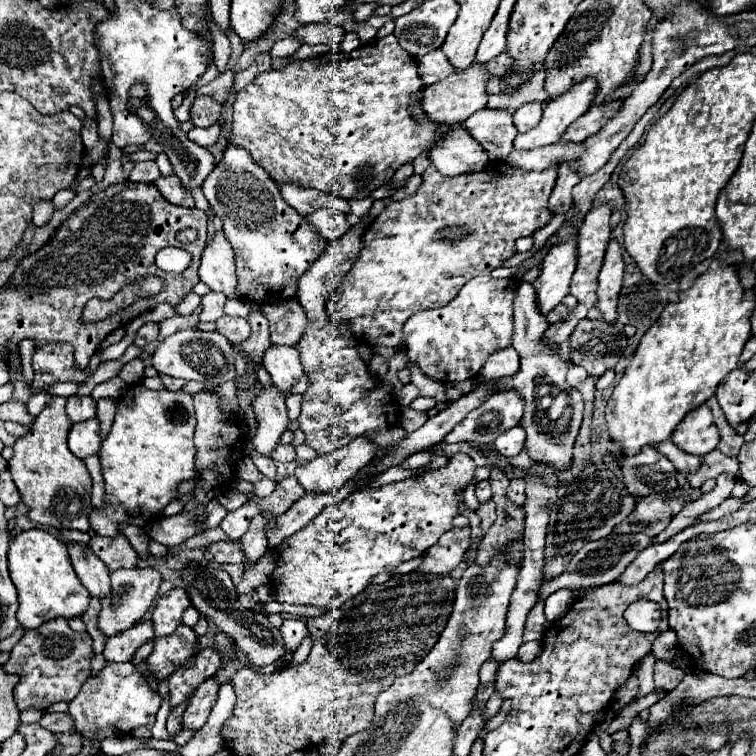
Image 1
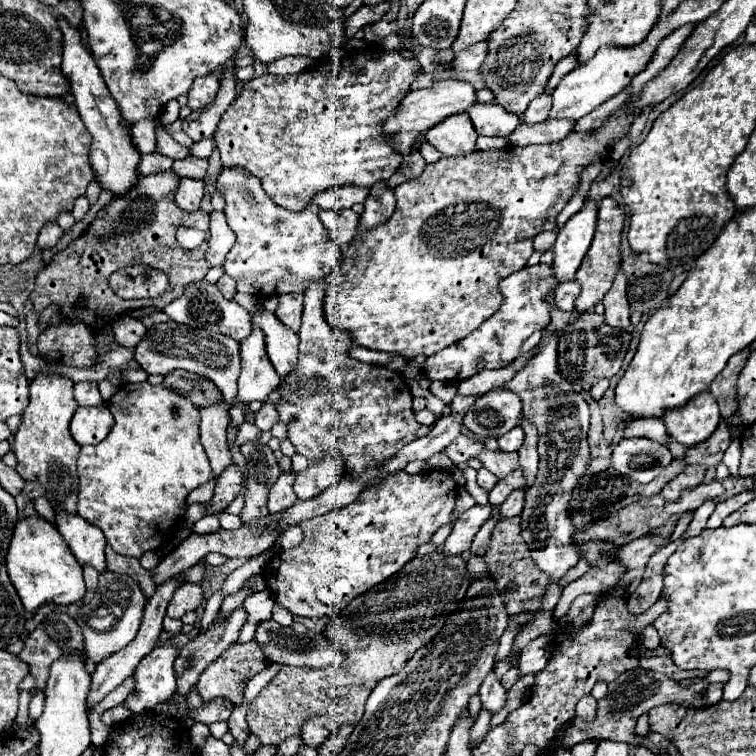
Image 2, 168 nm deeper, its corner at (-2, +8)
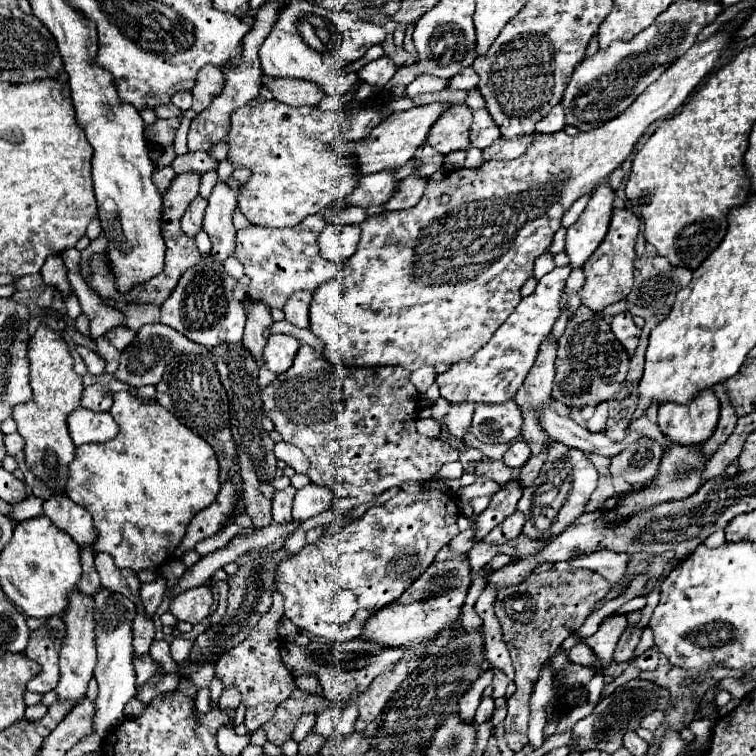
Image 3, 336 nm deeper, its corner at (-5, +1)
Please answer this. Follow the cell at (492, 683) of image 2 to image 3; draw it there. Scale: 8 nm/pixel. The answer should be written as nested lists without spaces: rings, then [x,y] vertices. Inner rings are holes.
[[[491,667],[491,671],[493,671],[493,699],[497,699],[497,697],[505,697],[505,689],[507,689],[507,685],[509,685],[509,679],[507,679],[507,675],[499,669],[499,667]]]

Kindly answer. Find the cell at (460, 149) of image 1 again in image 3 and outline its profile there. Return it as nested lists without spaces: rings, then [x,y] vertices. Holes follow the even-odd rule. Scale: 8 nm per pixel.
[[[451,105],[447,111],[433,123],[427,143],[435,147],[439,153],[447,155],[457,149],[469,149],[469,125],[471,125],[471,109],[463,105]]]

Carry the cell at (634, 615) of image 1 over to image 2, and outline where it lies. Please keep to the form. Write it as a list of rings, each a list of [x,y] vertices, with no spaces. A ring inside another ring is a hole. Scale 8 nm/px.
[[[680,536],[678,540],[662,546],[656,554],[650,556],[646,570],[644,570],[644,578],[640,582],[640,586],[634,590],[634,594],[628,598],[628,608],[632,614],[644,614],[662,594],[662,570],[664,564],[668,560],[668,556],[684,542],[686,538]]]

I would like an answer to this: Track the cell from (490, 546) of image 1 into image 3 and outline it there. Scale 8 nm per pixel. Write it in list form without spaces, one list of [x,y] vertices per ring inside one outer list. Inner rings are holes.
[[[579,569],[559,575],[529,575],[525,583],[505,587],[497,593],[495,613],[503,627],[503,639],[511,653],[515,667],[515,685],[517,691],[507,699],[507,717],[505,717],[505,739],[515,755],[527,747],[527,723],[529,723],[529,699],[537,683],[539,671],[549,655],[569,637],[575,629],[583,625],[593,605],[603,599],[611,589],[611,583],[601,575]]]

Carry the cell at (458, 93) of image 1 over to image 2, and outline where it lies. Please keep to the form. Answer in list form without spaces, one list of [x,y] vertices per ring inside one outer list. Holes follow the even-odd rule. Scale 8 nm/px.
[[[440,80],[440,82],[434,82],[430,88],[408,92],[404,96],[402,104],[396,108],[396,112],[386,118],[384,132],[388,136],[392,136],[394,148],[398,152],[402,152],[412,144],[412,140],[420,132],[430,130],[432,126],[436,126],[438,122],[442,122],[448,116],[466,112],[474,102],[476,102],[476,88],[470,82],[464,82],[464,80]]]

